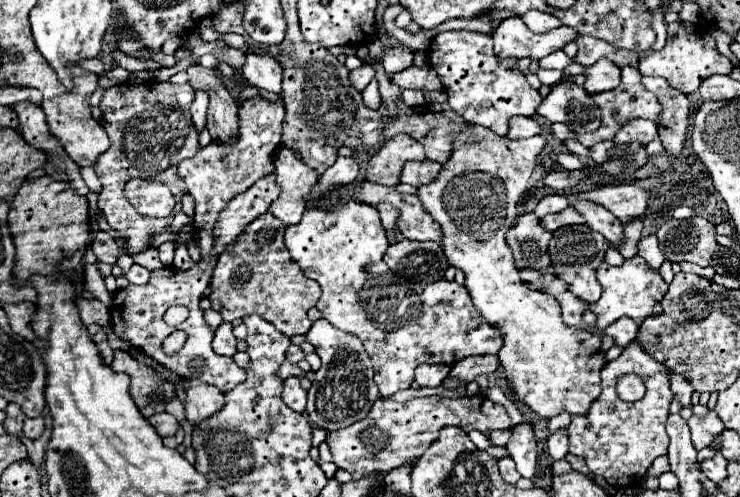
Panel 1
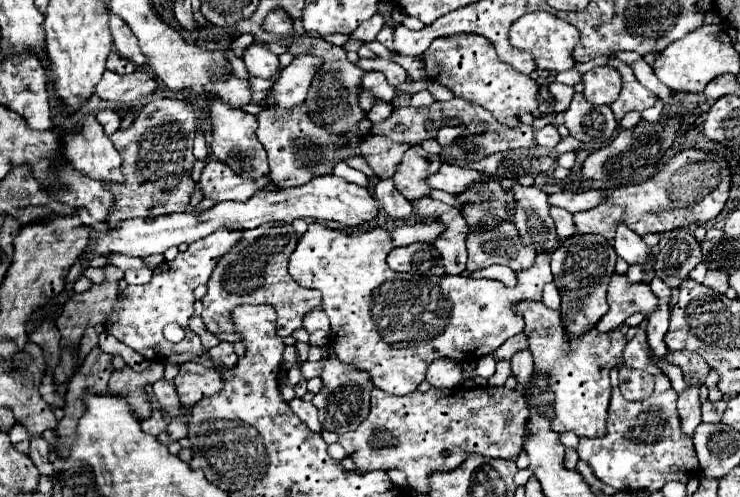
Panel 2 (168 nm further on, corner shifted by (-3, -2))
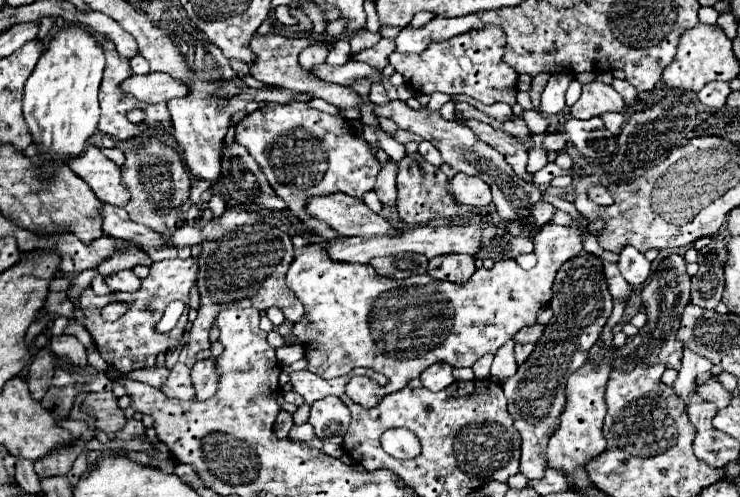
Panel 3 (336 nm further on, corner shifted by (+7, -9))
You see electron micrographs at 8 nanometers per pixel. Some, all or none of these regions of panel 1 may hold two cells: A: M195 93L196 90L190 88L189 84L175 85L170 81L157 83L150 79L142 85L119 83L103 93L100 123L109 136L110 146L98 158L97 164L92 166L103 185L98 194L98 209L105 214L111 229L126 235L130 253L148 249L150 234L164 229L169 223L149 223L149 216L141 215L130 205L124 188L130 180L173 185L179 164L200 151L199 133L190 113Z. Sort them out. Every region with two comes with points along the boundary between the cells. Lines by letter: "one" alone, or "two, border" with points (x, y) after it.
A: one

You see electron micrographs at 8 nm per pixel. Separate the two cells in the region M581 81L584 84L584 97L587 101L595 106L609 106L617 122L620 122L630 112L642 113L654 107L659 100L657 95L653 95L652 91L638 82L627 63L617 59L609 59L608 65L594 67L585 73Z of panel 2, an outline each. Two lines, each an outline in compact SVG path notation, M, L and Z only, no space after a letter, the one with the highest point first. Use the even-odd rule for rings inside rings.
M609 59L608 64L618 70L621 77L621 92L616 101L609 105L615 120L620 122L630 112L642 113L656 105L659 97L638 82L634 72L627 63L617 59Z
M610 64L594 67L581 78L584 97L595 106L609 106L621 92L621 77Z

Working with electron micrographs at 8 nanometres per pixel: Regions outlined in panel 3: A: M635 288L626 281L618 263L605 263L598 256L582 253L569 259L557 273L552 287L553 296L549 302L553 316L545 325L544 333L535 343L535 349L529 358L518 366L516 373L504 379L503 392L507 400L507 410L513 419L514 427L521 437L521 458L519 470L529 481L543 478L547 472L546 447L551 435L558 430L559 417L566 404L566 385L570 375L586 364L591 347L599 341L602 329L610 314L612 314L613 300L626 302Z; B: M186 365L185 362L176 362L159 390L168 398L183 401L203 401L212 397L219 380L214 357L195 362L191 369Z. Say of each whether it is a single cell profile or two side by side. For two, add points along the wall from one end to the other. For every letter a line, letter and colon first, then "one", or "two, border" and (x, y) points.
A: two, border (604, 262), (602, 264), (603, 274), (607, 290), (613, 299)
B: two, border (191, 369), (190, 381), (194, 390), (194, 398)

